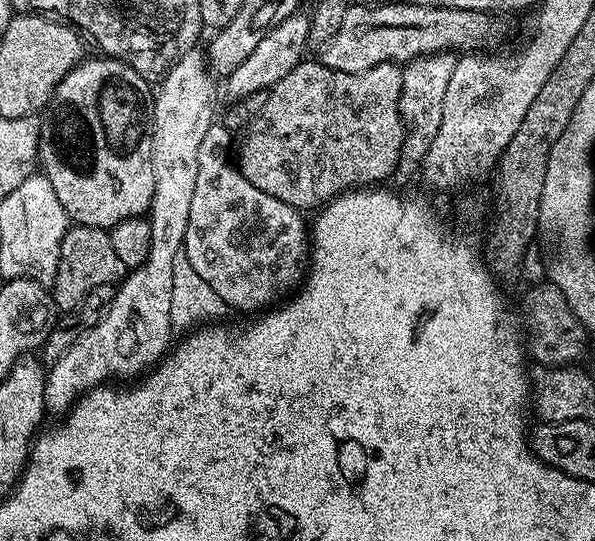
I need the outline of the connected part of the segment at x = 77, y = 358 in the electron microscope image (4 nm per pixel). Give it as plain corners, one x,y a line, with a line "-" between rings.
200,50
187,52
162,78
152,106
150,158
154,170
154,198
150,209
150,254
142,266
131,269
120,281
104,317
93,328
85,328
74,346
47,369
44,406
49,413
67,413
88,389
101,387
111,381
108,380
111,376
117,376
120,382
143,377
164,359
173,343
170,302
174,260
182,252
186,222
190,222
190,202
194,182
198,179
198,150
206,130
214,123
212,103
216,100
216,88
212,80
213,73
206,63
205,53

